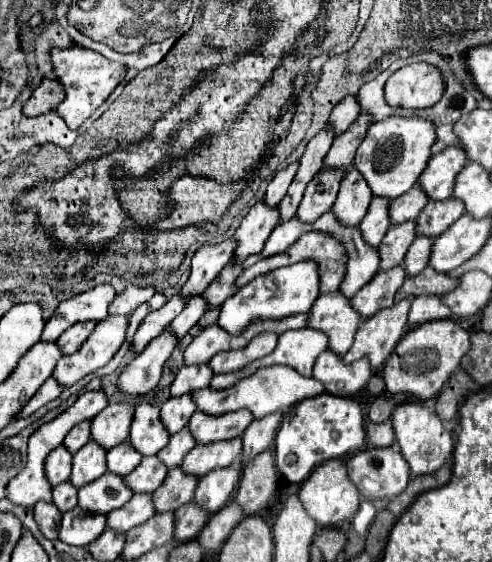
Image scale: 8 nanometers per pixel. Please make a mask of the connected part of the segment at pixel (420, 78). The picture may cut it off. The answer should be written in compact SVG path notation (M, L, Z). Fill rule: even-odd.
M426 62L410 64L396 70L386 82L386 100L402 108L434 106L444 94L446 82L442 72Z

